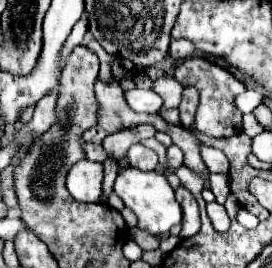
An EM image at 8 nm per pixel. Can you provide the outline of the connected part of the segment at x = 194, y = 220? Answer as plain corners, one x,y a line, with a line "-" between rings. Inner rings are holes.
182,186
176,190
176,196
182,196
180,206
182,206
182,232
180,238
190,238
200,230
200,214
198,214
198,204
194,196

